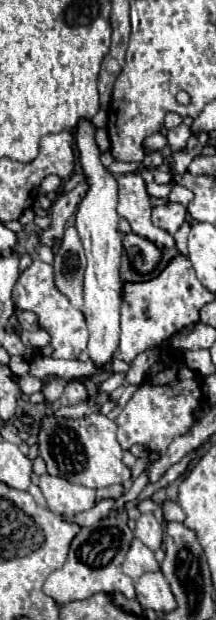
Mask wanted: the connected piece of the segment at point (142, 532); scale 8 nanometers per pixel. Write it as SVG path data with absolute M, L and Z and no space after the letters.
M143 514L137 520L137 528L135 528L135 538L139 538L147 548L151 548L153 552L161 548L161 540L163 540L163 528L157 522L157 518L153 514Z

